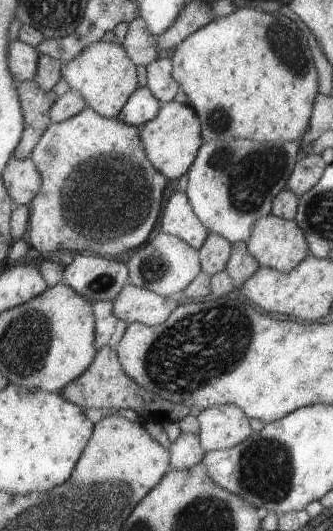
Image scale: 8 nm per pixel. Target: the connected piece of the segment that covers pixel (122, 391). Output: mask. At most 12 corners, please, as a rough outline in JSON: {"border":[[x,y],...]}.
{"border":[[96,349],[89,367],[59,392],[82,410],[132,409],[141,420],[189,413],[139,387],[116,352]]}

